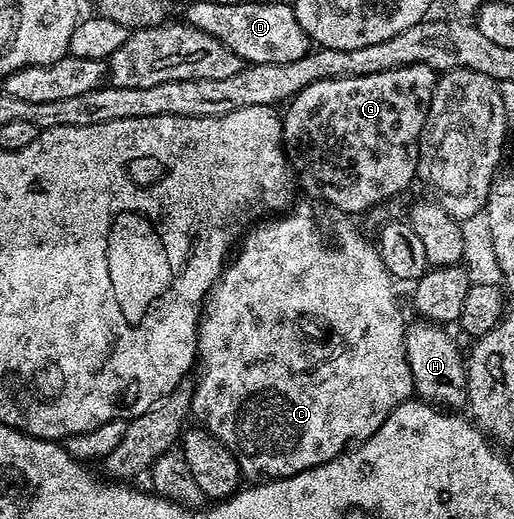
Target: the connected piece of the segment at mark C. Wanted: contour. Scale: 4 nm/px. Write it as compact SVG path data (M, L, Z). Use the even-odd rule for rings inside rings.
M307 200L301 202L292 205L282 216L276 217L279 218L276 222L271 222L268 226L259 226L248 234L246 231L237 253L228 261L223 275L216 280L215 287L207 295L205 313L199 323L197 358L201 366L203 362L203 371L197 375L191 414L194 420L196 418L199 421L196 423L202 429L217 436L217 440L221 440L221 444L225 444L225 448L233 452L244 479L247 480L292 478L295 474L332 462L356 440L373 437L377 428L385 424L387 417L415 394L413 372L409 368L407 349L403 343L405 321L403 322L403 314L399 311L399 302L395 299L397 286L387 273L378 249L372 243L370 246L357 231L347 230L340 236L339 251L334 254L329 247L323 246L319 226L311 215L312 203Z

